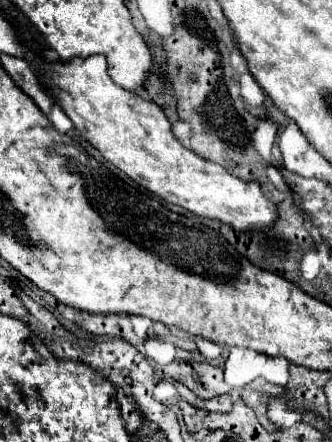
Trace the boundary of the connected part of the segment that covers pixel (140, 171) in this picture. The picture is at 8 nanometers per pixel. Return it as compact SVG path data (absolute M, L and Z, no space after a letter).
M97 54L47 64L47 74L47 90L73 120L81 136L89 140L111 164L149 192L201 218L225 222L239 234L261 226L273 226L277 222L277 204L265 196L259 182L245 182L229 174L223 166L187 150L177 140L169 118L155 102L129 94L111 80L105 56Z

